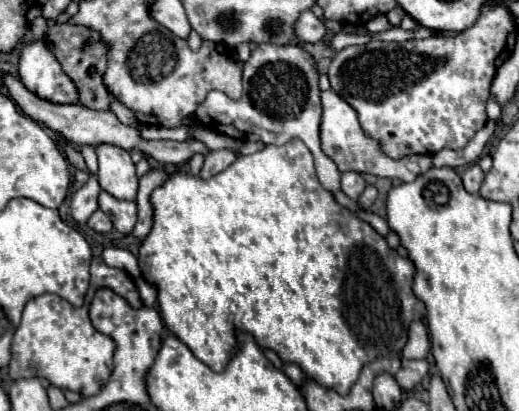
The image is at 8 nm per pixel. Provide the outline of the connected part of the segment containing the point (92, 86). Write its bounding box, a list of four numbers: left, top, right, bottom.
[46,24,112,110]

